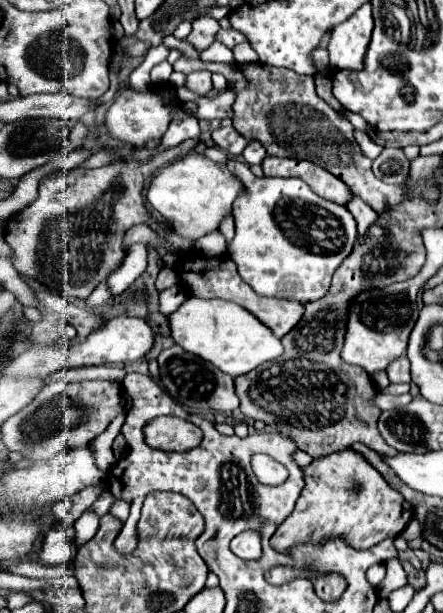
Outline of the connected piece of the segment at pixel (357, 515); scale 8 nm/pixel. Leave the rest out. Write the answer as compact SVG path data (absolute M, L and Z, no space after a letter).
M353 449L315 459L303 473L305 489L299 505L271 537L271 547L277 553L289 553L301 543L319 545L335 537L341 537L353 549L369 549L387 537L397 537L413 519L413 507L407 509L403 495L391 489L375 467Z

